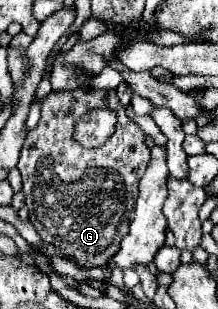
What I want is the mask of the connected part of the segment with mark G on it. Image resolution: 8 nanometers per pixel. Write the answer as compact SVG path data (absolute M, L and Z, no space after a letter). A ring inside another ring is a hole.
M74 90L66 94L50 92L42 102L42 116L34 130L28 130L18 170L22 174L22 190L26 194L26 206L30 210L30 222L44 242L52 242L62 248L66 254L74 256L82 266L102 266L108 262L118 250L122 238L128 234L128 226L134 218L134 202L138 198L138 180L146 172L146 164L150 160L150 148L144 144L144 132L136 122L132 122L126 114L126 108L118 102L116 92L102 90ZM106 106L116 112L116 132L108 138L108 142L100 148L84 148L74 140L74 126L80 116L90 110L98 110Z

